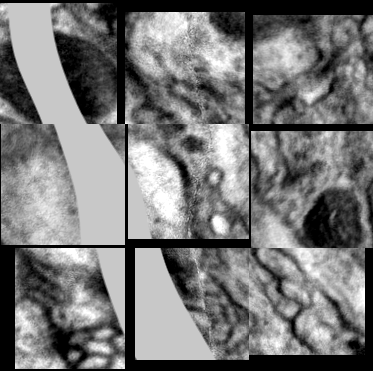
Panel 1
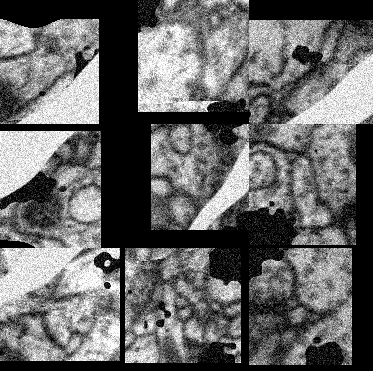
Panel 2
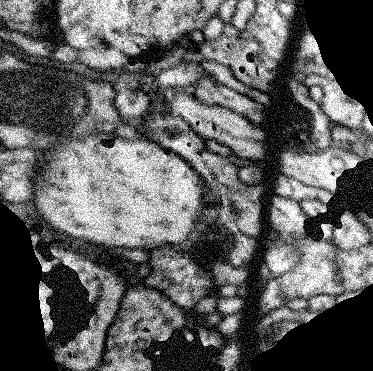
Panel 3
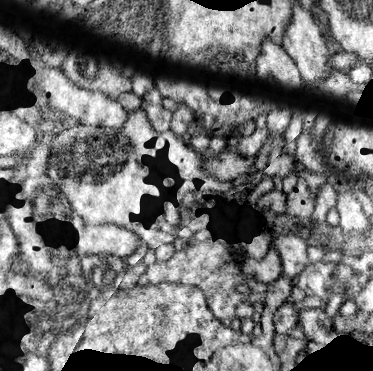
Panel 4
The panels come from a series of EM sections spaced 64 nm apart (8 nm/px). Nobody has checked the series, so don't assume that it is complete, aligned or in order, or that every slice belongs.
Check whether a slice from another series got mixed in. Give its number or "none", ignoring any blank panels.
4

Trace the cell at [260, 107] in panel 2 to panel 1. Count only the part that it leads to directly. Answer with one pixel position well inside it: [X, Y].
[221, 227]

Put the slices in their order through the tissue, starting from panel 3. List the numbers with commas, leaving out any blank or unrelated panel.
3, 1, 2

